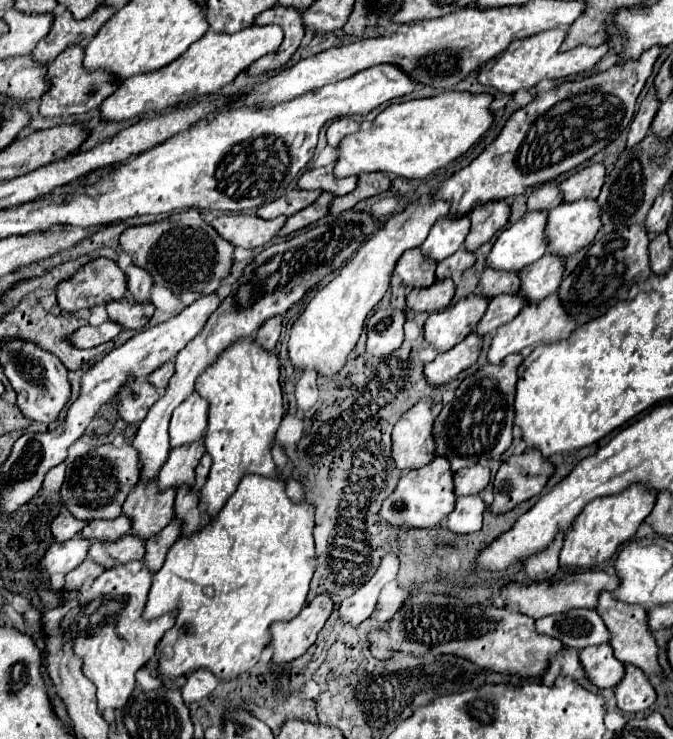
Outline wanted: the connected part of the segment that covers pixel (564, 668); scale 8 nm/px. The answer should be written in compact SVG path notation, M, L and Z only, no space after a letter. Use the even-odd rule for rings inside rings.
M566 648L562 650L558 656L554 656L554 660L550 662L550 668L548 672L544 674L544 684L546 686L554 686L554 680L558 676L570 676L574 678L582 688L590 690L590 692L598 692L598 688L588 680L582 664L580 664L580 658L578 658L578 650L574 648Z

